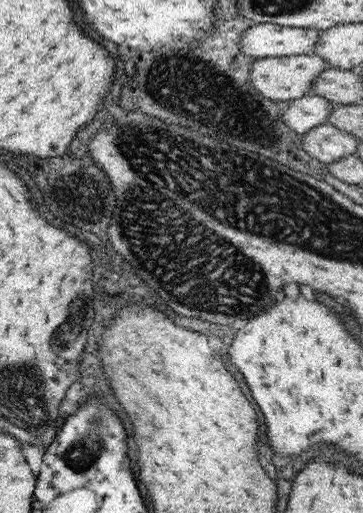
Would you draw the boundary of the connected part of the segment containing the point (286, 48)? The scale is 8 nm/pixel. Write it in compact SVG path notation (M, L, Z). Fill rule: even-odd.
M256 24L243 31L241 51L249 57L281 58L313 53L320 30L308 27L287 27L275 24Z

